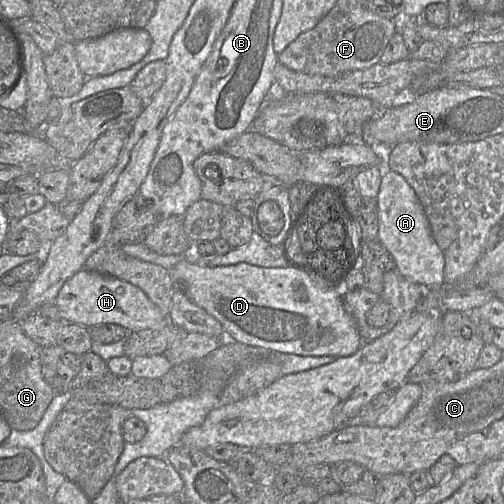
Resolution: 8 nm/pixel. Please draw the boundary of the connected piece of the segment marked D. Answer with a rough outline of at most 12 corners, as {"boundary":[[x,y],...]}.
{"boundary":[[290,265],[169,275],[231,341],[301,356],[363,345],[342,289]]}

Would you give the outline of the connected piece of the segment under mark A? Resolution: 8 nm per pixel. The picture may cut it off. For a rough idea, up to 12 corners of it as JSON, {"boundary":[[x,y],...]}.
{"boundary":[[395,171],[375,199],[377,239],[423,287],[445,259],[414,189]]}

